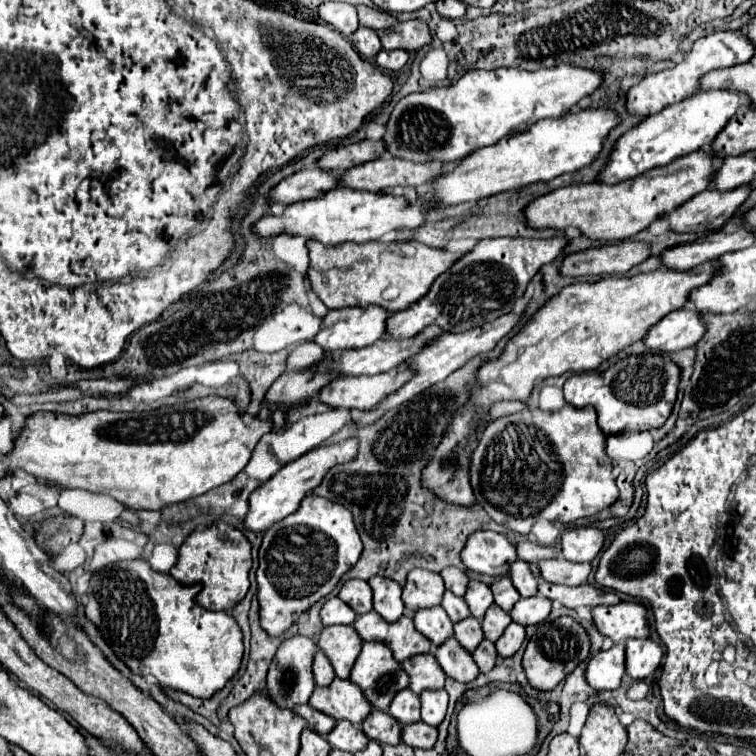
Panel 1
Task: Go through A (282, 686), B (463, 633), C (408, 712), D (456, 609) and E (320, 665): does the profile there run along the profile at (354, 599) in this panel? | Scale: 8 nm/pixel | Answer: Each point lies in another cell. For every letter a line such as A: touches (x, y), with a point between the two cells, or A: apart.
A: apart
B: apart
C: apart
D: apart
E: apart

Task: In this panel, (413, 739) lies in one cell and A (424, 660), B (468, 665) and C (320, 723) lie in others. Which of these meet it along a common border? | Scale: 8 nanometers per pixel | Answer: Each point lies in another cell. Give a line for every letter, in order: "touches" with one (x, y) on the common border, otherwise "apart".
A: apart
B: apart
C: apart

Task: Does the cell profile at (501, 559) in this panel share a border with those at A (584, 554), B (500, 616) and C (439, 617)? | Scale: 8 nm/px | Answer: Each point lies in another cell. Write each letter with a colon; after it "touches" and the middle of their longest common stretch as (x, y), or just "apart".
A: apart
B: apart
C: apart

